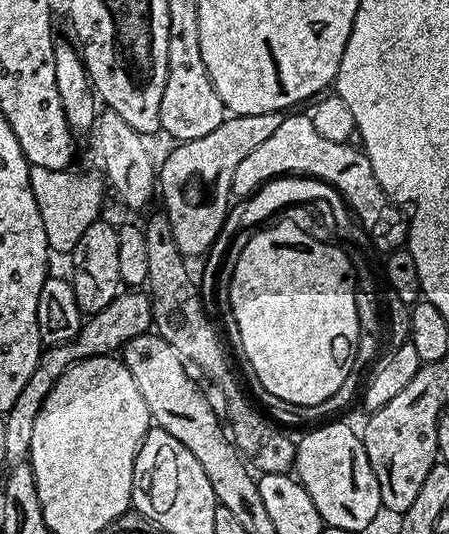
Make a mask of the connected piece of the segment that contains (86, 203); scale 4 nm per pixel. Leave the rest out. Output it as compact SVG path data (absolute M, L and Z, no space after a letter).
M43 167L30 168L32 197L36 197L36 209L40 209L40 221L44 221L46 244L51 252L73 252L88 225L99 222L102 211L102 183L94 175L77 175L74 169L49 171Z

